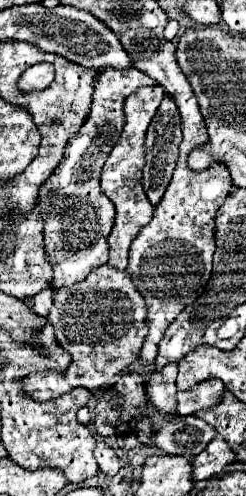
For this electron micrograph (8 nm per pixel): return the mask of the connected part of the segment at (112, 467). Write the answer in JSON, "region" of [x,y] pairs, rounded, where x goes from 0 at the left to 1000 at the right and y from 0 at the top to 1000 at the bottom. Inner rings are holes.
{"region":[[[394,891],[386,923],[394,923],[394,935],[402,935],[411,952],[435,956],[435,960],[467,960],[492,948],[492,927],[484,927],[476,911],[419,891]]]}

